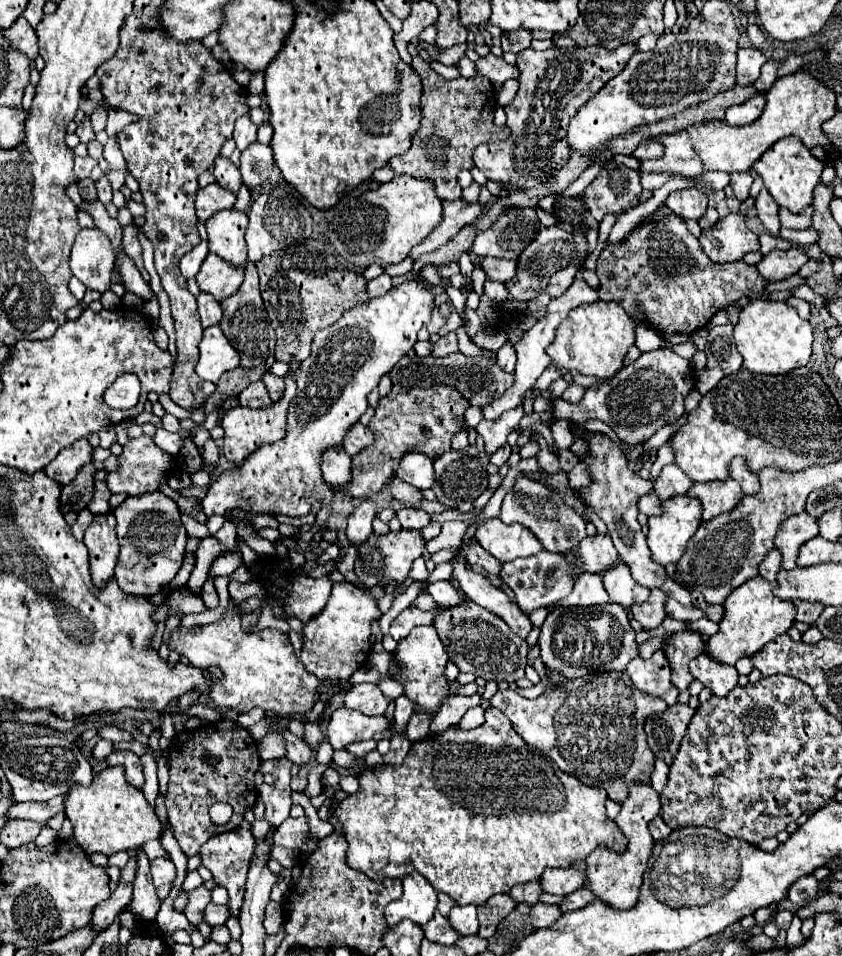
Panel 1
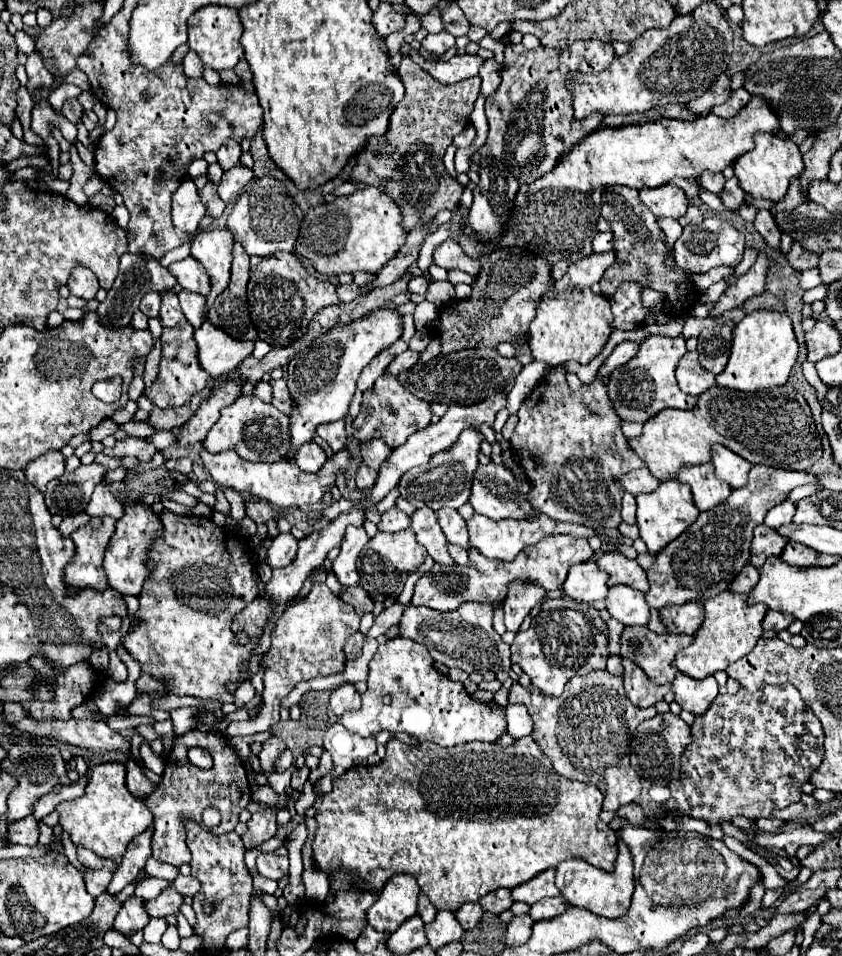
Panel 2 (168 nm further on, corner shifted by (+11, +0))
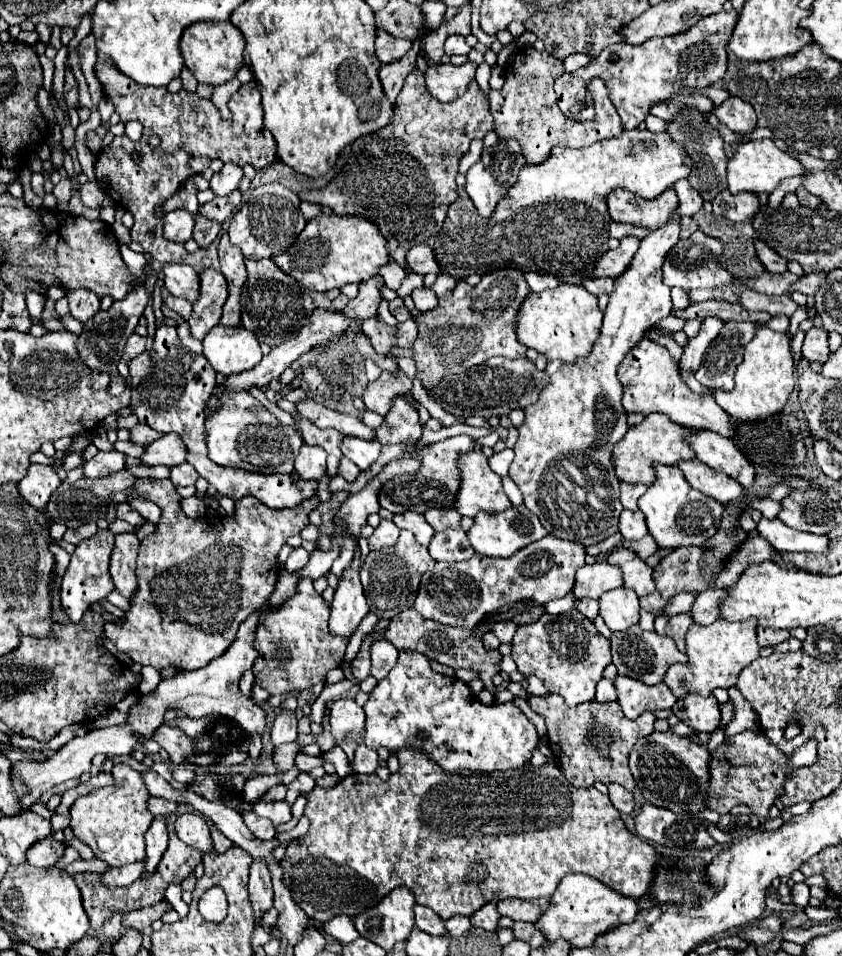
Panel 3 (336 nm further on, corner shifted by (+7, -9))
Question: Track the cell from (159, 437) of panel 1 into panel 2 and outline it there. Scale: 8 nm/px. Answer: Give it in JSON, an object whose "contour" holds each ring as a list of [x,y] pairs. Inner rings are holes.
{"contour":[[[125,438],[115,448],[107,448],[105,454],[121,458],[121,456],[137,456],[139,460],[147,462],[153,458],[157,448],[147,438]]]}

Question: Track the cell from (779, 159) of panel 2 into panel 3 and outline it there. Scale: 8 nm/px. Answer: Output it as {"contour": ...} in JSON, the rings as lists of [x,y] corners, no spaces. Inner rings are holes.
{"contour":[[[761,139],[761,141],[747,141],[743,145],[737,145],[735,153],[727,159],[727,189],[731,193],[739,191],[757,191],[757,193],[771,193],[781,179],[793,177],[793,175],[803,175],[803,165],[783,153],[781,149],[775,147],[771,139]]]}

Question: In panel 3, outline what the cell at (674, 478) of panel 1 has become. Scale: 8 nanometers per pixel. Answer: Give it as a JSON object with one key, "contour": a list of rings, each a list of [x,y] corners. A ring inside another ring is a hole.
{"contour":[[[621,483],[621,493],[619,493],[619,499],[621,499],[621,505],[629,511],[635,511],[637,509],[637,499],[645,493],[647,485],[629,485],[629,483]]]}

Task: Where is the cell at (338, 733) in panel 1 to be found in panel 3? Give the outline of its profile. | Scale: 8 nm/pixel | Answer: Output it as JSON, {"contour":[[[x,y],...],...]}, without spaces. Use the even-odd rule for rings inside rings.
{"contour":[[[399,653],[397,665],[389,671],[385,679],[377,683],[371,691],[369,701],[363,707],[366,715],[365,745],[369,749],[385,747],[397,753],[403,747],[417,747],[419,753],[435,761],[445,773],[459,773],[463,769],[479,773],[495,773],[507,769],[519,769],[531,761],[533,751],[539,749],[539,735],[533,723],[523,715],[523,711],[513,703],[493,703],[483,705],[469,689],[467,683],[457,677],[445,677],[429,667],[429,659],[421,653]]]}

